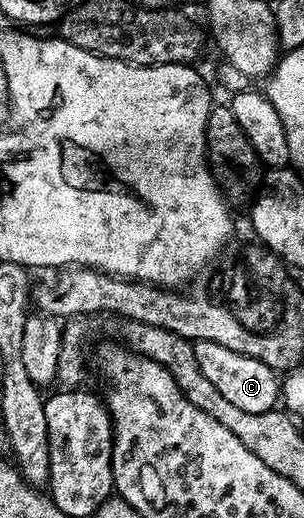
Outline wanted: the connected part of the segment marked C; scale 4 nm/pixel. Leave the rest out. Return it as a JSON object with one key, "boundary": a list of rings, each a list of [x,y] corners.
{"boundary":[[[218,338],[196,340],[193,345],[200,374],[204,374],[204,378],[208,378],[208,382],[228,398],[228,402],[233,402],[239,410],[248,410],[248,414],[275,411],[277,404],[274,403],[280,400],[280,376],[275,369]]]}

